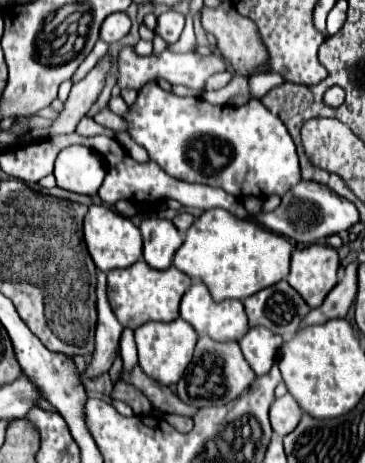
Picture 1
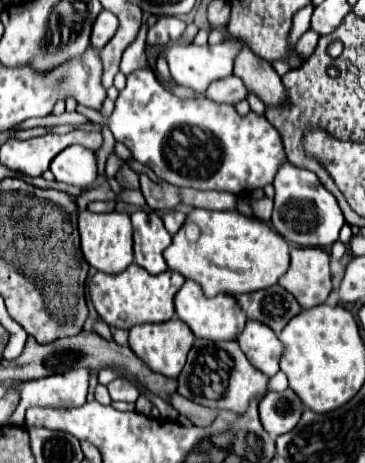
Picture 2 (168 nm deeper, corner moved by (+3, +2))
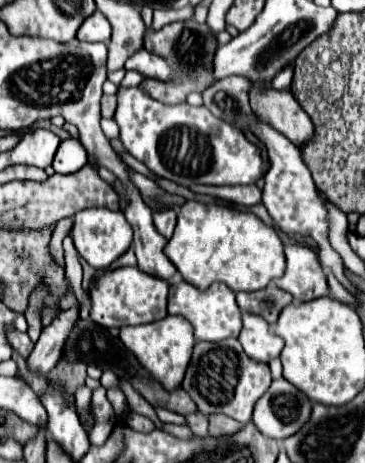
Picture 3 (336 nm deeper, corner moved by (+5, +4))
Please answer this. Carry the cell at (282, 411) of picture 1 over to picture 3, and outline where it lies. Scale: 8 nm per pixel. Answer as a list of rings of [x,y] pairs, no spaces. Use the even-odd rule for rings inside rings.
[[[285,379],[271,383],[269,391],[255,403],[253,423],[271,439],[295,435],[311,417],[311,401]]]

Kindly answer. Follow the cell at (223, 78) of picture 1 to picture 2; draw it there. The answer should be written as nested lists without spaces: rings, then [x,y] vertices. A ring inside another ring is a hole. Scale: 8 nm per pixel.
[[[235,75],[213,81],[209,85],[209,89],[207,89],[207,97],[211,101],[229,103],[229,105],[235,105],[237,101],[245,99],[245,95],[247,95],[247,89],[243,89],[243,81],[239,77],[235,77]]]

